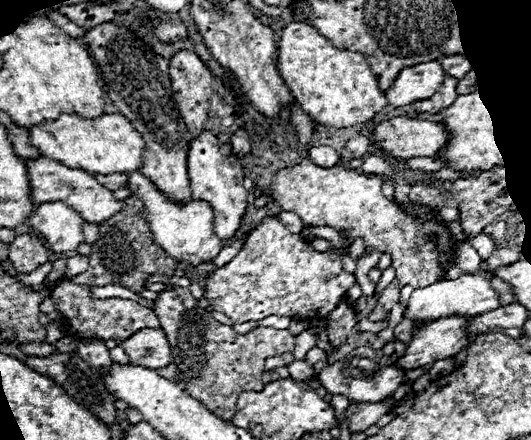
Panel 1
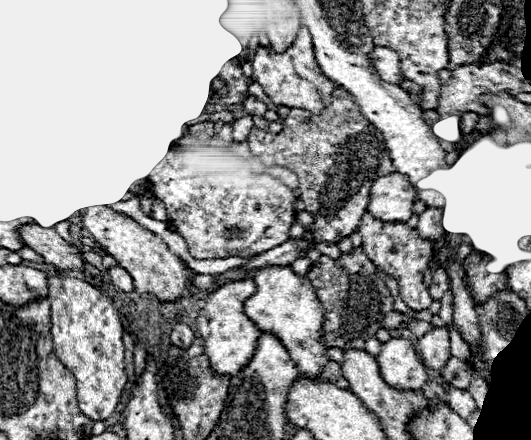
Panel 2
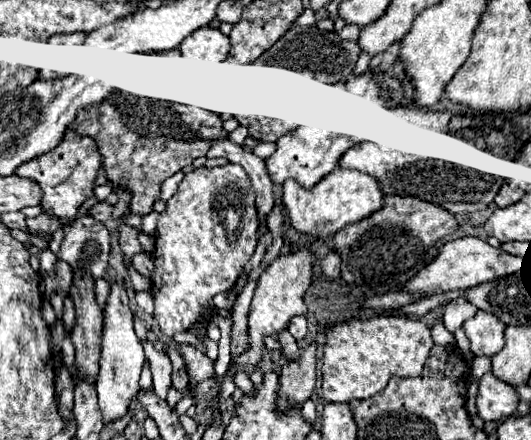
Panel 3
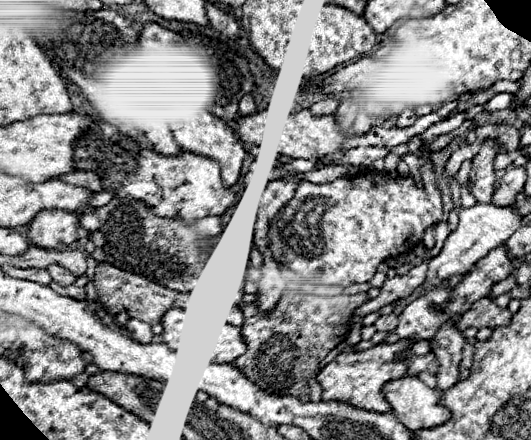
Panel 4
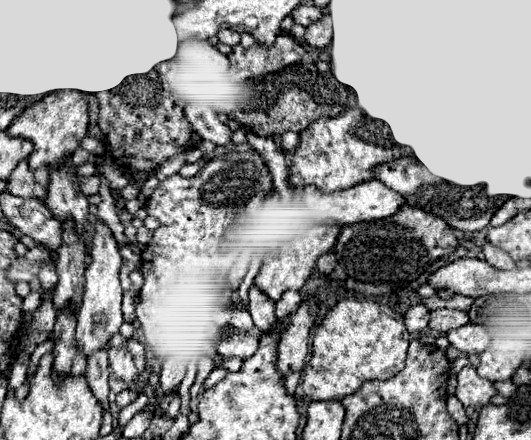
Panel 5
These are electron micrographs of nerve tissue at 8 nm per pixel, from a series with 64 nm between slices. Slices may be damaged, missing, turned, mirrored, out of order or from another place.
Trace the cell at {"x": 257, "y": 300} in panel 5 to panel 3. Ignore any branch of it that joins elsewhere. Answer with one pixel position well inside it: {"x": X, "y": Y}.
{"x": 290, "y": 345}

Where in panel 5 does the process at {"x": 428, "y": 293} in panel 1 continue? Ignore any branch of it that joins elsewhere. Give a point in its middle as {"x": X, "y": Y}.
{"x": 100, "y": 318}

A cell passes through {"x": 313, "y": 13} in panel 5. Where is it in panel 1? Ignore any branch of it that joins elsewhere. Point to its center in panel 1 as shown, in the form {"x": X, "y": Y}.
{"x": 27, "y": 251}

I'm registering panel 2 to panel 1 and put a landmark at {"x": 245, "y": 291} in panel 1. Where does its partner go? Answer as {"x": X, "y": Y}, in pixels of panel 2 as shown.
{"x": 260, "y": 211}

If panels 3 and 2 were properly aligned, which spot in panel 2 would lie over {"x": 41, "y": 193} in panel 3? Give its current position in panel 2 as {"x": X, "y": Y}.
{"x": 284, "y": 48}

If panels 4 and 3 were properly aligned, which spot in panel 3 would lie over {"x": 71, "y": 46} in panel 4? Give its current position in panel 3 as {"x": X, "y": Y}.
{"x": 486, "y": 143}

